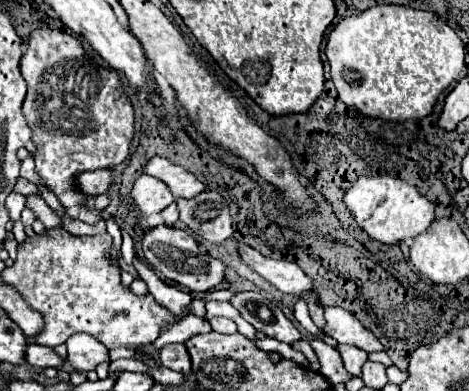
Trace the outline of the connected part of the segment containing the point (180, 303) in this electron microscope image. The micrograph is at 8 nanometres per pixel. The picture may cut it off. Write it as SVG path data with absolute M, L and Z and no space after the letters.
M134 260L134 268L138 270L140 278L148 284L148 290L154 296L154 300L160 306L164 306L170 314L180 316L190 306L192 298L190 298L188 292L182 292L182 290L166 284L154 270L150 270L148 266L144 266L140 260Z

